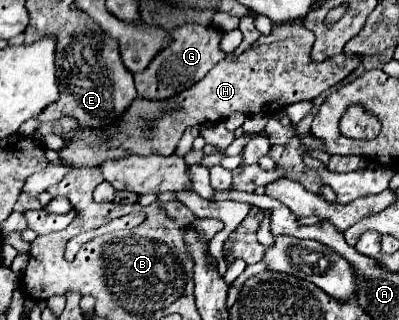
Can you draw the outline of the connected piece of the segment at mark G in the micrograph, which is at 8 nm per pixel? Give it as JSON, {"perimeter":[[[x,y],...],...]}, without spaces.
{"perimeter":[[[184,24],[176,30],[172,30],[170,34],[174,38],[172,44],[166,50],[162,50],[154,58],[154,62],[150,62],[150,66],[146,70],[142,70],[140,74],[134,76],[140,98],[146,98],[146,100],[172,98],[172,96],[184,92],[186,88],[190,88],[192,84],[196,84],[198,80],[202,80],[208,74],[208,70],[214,68],[214,64],[226,56],[218,46],[222,32],[214,26],[206,28],[200,24]]]}

